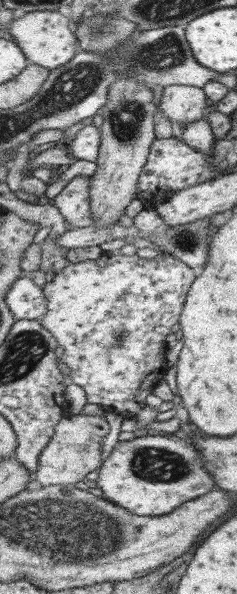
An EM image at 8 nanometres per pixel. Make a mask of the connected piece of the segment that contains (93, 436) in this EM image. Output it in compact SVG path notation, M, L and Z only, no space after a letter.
M74 414L66 417L56 427L55 436L40 455L38 472L34 475L42 486L72 486L82 482L90 472L98 471L103 464L102 441L110 432L108 420L100 416Z

